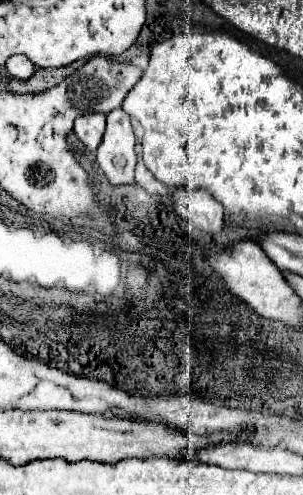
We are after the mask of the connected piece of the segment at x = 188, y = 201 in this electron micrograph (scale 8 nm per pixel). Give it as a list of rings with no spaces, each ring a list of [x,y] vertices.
[[[179,188],[173,192],[175,200],[175,212],[187,220],[193,222],[197,228],[201,228],[207,234],[219,234],[225,226],[223,220],[223,206],[207,192],[207,190],[191,190],[191,188]]]

